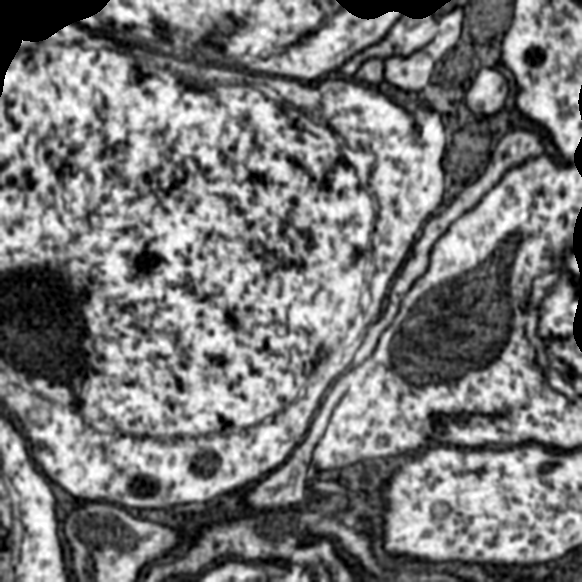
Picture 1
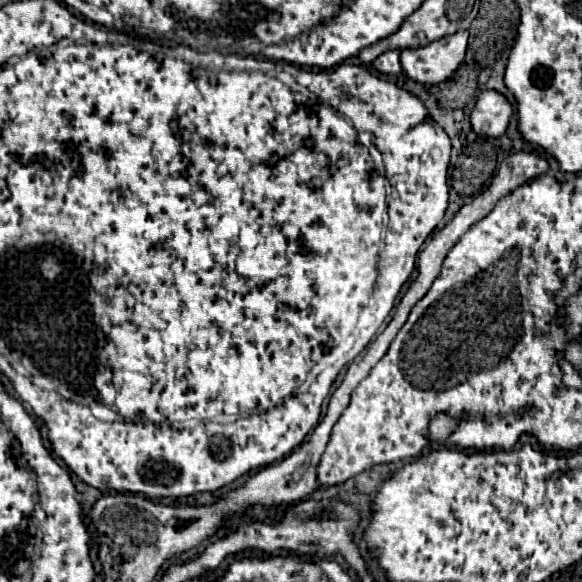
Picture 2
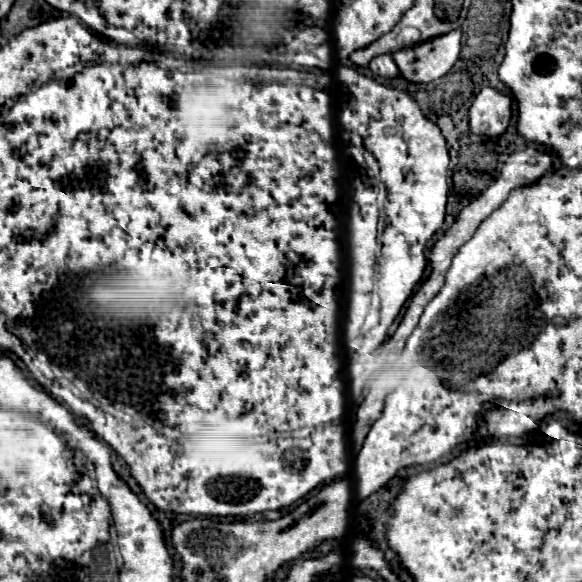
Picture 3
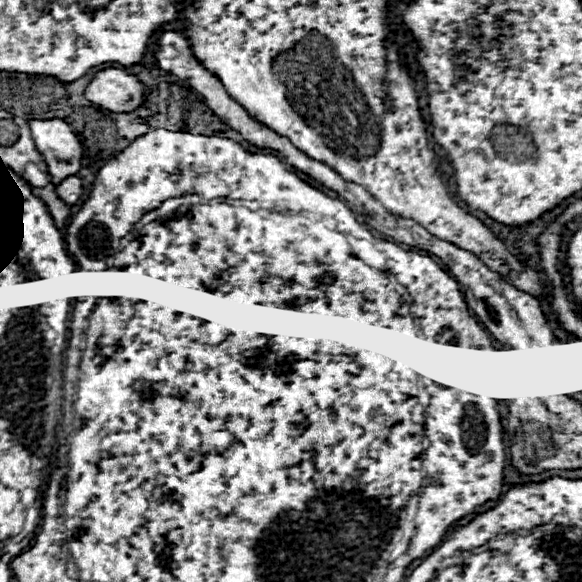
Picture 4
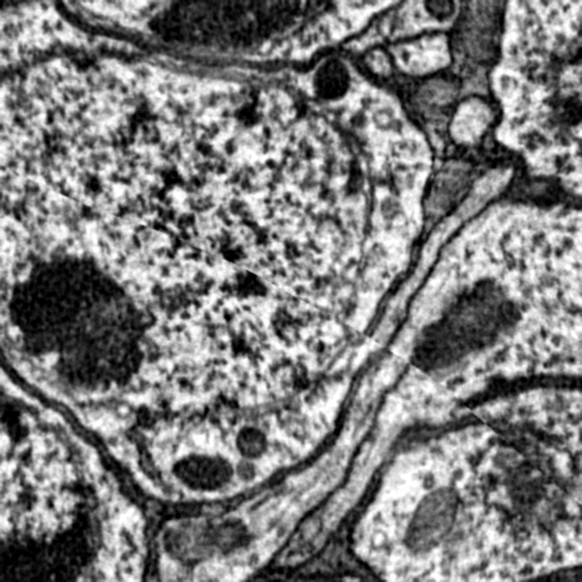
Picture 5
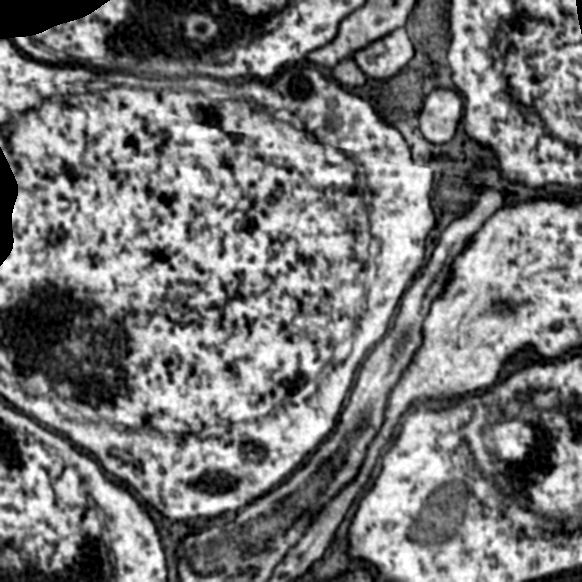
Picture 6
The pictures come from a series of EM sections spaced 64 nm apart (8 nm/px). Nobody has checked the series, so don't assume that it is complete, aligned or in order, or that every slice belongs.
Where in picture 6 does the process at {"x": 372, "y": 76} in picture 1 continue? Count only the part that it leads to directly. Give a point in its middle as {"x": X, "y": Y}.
{"x": 346, "y": 71}

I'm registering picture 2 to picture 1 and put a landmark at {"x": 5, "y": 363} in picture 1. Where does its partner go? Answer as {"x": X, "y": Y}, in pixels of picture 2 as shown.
{"x": 15, "y": 357}

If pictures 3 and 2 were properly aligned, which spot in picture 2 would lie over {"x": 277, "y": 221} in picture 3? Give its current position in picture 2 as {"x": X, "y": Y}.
{"x": 231, "y": 214}

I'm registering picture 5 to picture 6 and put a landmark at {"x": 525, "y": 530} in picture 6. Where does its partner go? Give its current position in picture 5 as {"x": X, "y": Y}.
{"x": 503, "y": 542}

